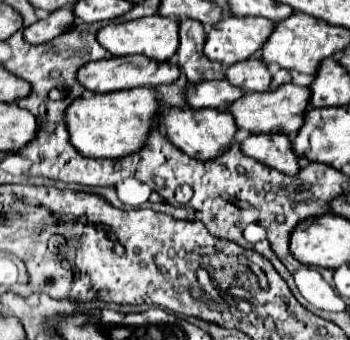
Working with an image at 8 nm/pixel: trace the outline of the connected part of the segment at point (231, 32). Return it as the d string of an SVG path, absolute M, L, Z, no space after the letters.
M224 17L208 31L204 55L224 67L246 61L262 49L274 25L274 21L262 17Z

